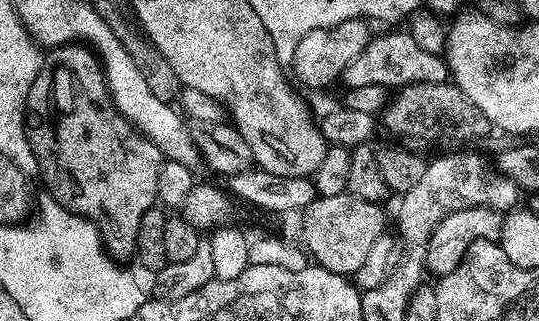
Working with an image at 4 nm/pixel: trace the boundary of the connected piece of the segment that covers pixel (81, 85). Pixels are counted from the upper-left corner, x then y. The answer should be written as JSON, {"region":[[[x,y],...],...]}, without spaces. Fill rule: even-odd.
{"region":[[[74,42],[64,43],[61,47],[53,47],[43,56],[40,72],[30,85],[28,102],[24,105],[24,132],[28,134],[28,144],[40,166],[39,178],[44,178],[44,183],[48,186],[47,194],[74,214],[89,219],[98,229],[100,239],[104,243],[104,250],[113,259],[125,261],[124,259],[133,258],[136,255],[136,242],[138,241],[138,221],[142,213],[146,213],[146,209],[150,209],[157,202],[156,190],[158,189],[158,169],[162,162],[162,154],[160,155],[162,147],[161,144],[152,142],[147,135],[143,135],[135,123],[116,108],[116,102],[113,101],[112,94],[108,91],[108,83],[104,79],[103,66],[95,51],[79,42]]]}

